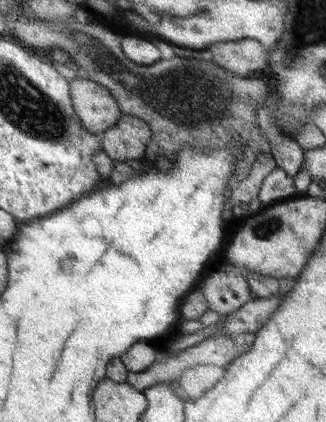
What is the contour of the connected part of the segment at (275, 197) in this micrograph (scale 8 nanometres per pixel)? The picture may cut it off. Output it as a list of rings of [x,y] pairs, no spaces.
[[[280,167],[274,168],[274,171],[264,178],[258,199],[261,207],[270,207],[282,201],[297,197],[297,189],[294,186],[294,178],[290,177],[286,171]]]

